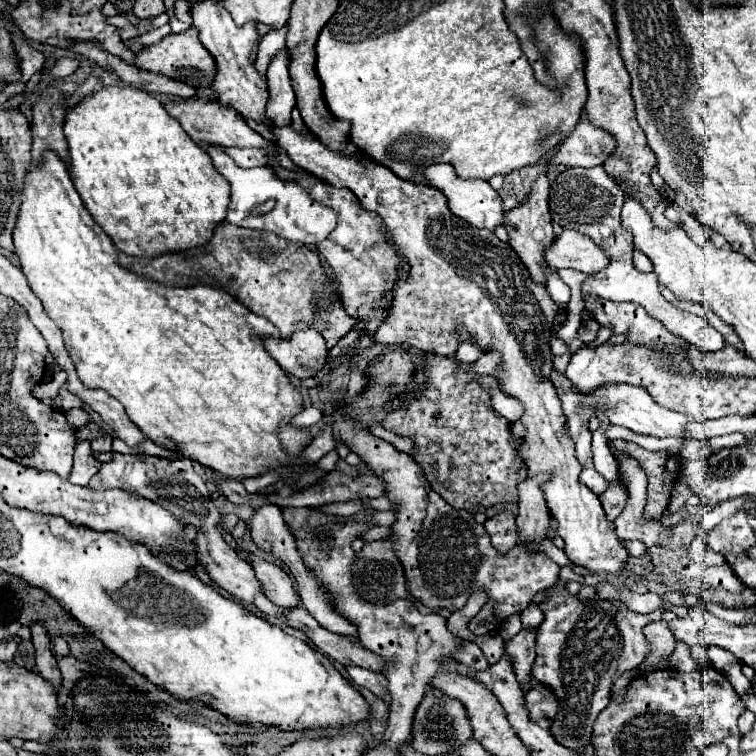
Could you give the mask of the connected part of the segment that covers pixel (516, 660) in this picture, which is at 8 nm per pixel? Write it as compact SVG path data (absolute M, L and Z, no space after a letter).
M523 628L515 638L511 638L505 644L505 652L513 660L515 676L525 686L525 690L531 688L529 674L531 674L531 666L535 662L535 636L537 636L535 628Z

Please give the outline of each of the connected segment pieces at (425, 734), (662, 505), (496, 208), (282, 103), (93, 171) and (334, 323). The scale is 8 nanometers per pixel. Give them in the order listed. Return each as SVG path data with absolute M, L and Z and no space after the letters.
M429 688L423 702L419 704L413 720L413 748L423 752L423 754L447 754L449 748L455 748L455 744L467 742L467 738L473 738L471 724L467 720L465 708L461 702L455 702L447 698L445 694Z
M613 440L613 450L619 450L627 456L637 458L641 468L647 472L649 486L647 486L647 506L645 506L645 518L659 520L661 514L669 506L669 492L673 484L679 478L679 462L677 456L667 452L649 452L633 442L625 440Z
M433 164L429 168L423 170L425 178L431 182L431 186L435 186L437 190L441 190L447 196L449 202L449 210L453 214L457 214L457 218L469 222L469 226L475 228L485 228L489 232L495 232L497 226L505 224L505 212L503 212L503 204L501 204L501 196L489 186L489 182L481 182L481 180L461 180L455 176L453 166L449 164Z
M283 48L281 52L277 52L273 56L273 60L267 68L267 80L269 80L269 88L271 88L267 118L275 126L283 126L283 124L289 122L291 110L297 102L293 82L291 82L291 76L289 76L289 62L291 62L289 50Z
M117 84L103 86L99 92L83 98L79 104L75 104L73 108L67 110L63 130L65 130L67 148L69 148L69 176L71 176L73 184L75 184L75 188L77 188L85 208L93 216L93 220L103 228L103 232L113 240L113 244L121 252L125 252L129 256L149 258L149 256L161 254L161 252L177 252L177 250L187 250L187 248L193 248L193 246L201 246L211 238L213 226L217 222L225 220L227 204L229 204L229 184L227 184L227 180L221 174L217 174L217 170L211 164L209 154L189 138L189 134L181 128L181 124L173 116L169 116L165 106L157 98L153 98L151 94L147 94L147 92L139 90L139 88L133 88L133 86L117 86Z
M331 300L329 308L325 308L325 314L327 314L327 328L321 332L321 336L325 336L327 348L333 348L343 336L354 328L357 321L345 312L341 300Z

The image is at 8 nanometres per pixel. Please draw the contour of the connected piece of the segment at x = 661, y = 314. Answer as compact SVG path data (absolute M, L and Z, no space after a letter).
M603 166L567 168L551 184L549 210L551 210L553 222L559 224L561 228L577 230L577 232L589 236L609 258L609 264L603 270L589 274L585 278L585 282L581 284L583 304L587 302L589 296L605 298L611 302L637 302L637 304L645 306L645 310L653 318L661 320L669 332L687 340L689 344L697 346L699 350L703 350L703 352L721 350L723 348L721 332L717 332L705 318L699 318L697 314L679 310L669 300L665 300L661 290L659 290L659 280L653 272L643 274L643 272L637 272L633 268L633 264L631 264L631 240L623 232L621 220L619 220L623 200L625 200L625 192L619 188L619 184L613 178L609 178L605 174Z

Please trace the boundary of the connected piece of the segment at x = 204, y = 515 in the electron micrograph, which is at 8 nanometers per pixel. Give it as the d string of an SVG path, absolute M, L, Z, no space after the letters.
M113 452L113 458L109 462L103 462L99 472L91 478L89 486L93 490L105 490L105 488L121 488L129 492L137 492L139 496L159 502L165 506L179 522L197 526L199 534L195 538L197 556L201 558L203 566L207 568L211 580L225 588L229 594L237 596L239 600L253 604L257 594L265 594L265 588L261 582L257 582L253 568L249 562L237 556L237 552L223 540L219 524L221 524L221 512L215 508L209 490L205 486L205 480L197 474L193 460L189 458L157 458L157 456L139 456L139 454L117 454Z

